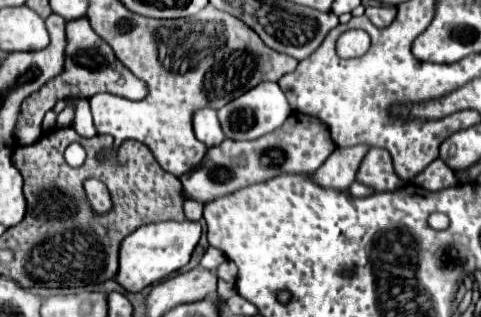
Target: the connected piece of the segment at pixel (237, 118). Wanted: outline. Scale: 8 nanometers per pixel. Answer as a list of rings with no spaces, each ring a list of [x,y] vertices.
[[[260,82],[258,86],[254,86],[246,94],[234,98],[224,108],[220,108],[218,120],[220,120],[222,132],[226,138],[230,138],[230,140],[256,140],[256,138],[276,130],[278,126],[282,126],[284,120],[290,116],[290,112],[292,112],[290,104],[288,104],[284,92],[280,90],[280,86],[276,82]]]

